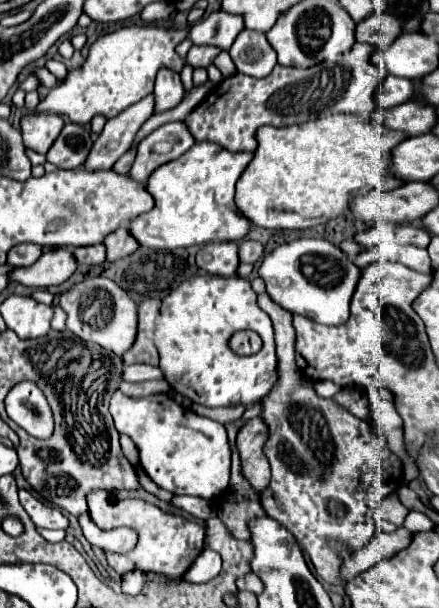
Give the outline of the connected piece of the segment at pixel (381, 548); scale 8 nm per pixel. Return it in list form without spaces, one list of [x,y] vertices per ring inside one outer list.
[[[398,527],[394,533],[378,531],[366,547],[360,547],[360,551],[356,551],[348,561],[342,563],[340,579],[346,583],[352,581],[358,573],[366,571],[382,557],[386,557],[386,555],[392,557],[398,551],[402,551],[404,547],[408,547],[410,539],[412,539],[412,533],[406,527]]]

